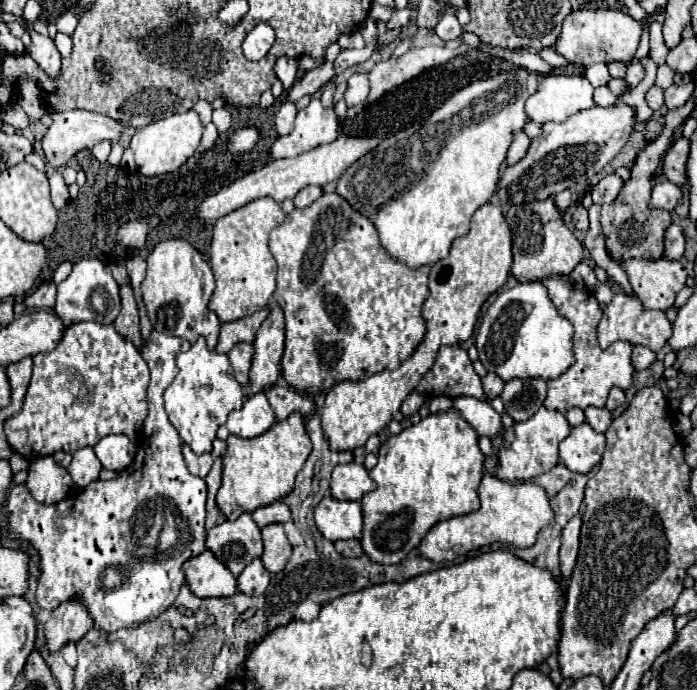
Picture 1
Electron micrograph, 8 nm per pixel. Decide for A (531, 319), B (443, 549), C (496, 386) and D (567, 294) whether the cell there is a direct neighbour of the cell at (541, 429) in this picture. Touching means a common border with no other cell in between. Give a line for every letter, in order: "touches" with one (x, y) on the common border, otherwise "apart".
A: apart
B: touches (510, 482)
C: apart
D: touches (553, 410)

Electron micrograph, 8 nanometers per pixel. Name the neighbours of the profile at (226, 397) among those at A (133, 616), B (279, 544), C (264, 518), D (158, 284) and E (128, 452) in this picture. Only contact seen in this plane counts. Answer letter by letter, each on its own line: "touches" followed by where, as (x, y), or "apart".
A: touches (165, 390)
B: apart
C: apart
D: touches (207, 342)
E: apart

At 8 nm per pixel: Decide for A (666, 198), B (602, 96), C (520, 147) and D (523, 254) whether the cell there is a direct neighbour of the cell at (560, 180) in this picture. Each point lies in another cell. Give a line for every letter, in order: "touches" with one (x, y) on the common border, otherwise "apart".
A: apart
B: touches (606, 106)
C: touches (522, 157)
D: touches (532, 201)

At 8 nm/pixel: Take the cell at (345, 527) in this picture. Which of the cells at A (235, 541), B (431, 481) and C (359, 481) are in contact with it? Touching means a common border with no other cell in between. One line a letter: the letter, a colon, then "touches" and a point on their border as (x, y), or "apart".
A: apart
B: touches (363, 518)
C: touches (343, 499)

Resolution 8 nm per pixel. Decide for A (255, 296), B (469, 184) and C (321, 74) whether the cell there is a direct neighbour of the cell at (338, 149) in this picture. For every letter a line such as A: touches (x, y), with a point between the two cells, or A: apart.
A: touches (247, 203)
B: touches (358, 159)
C: apart

